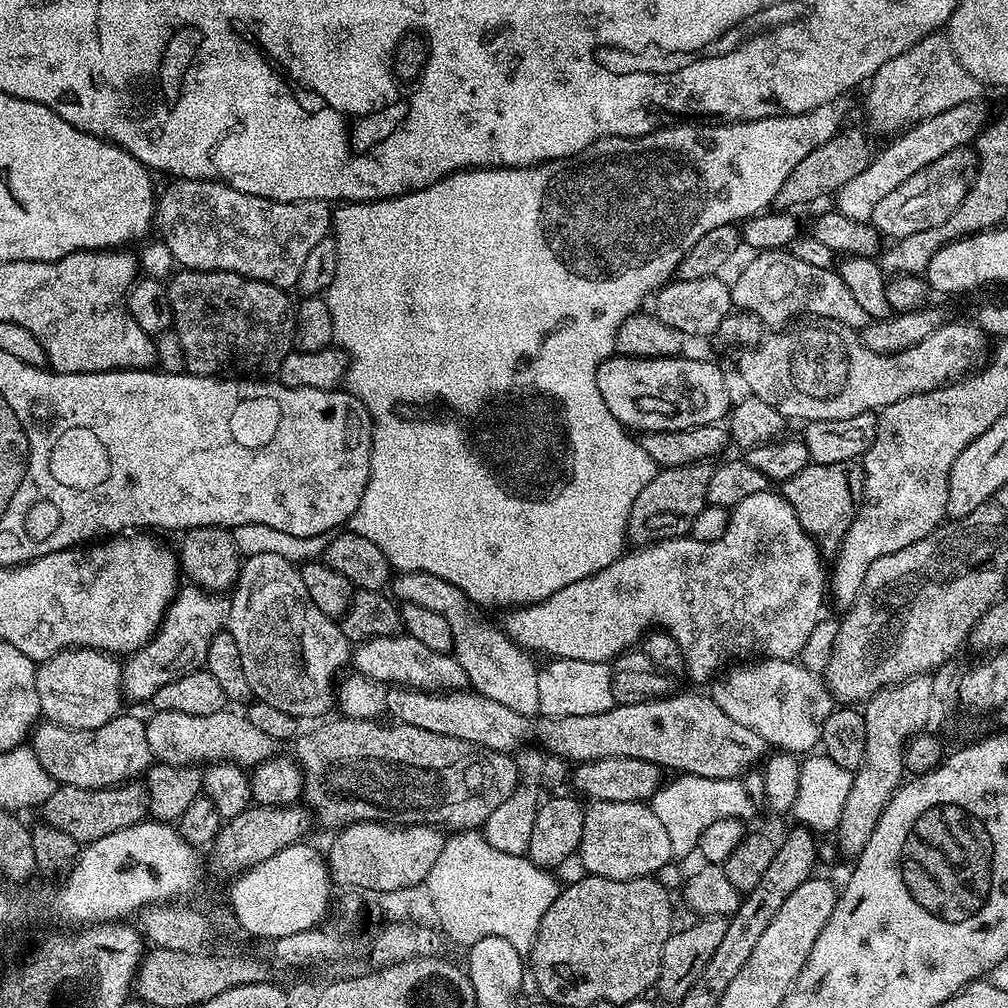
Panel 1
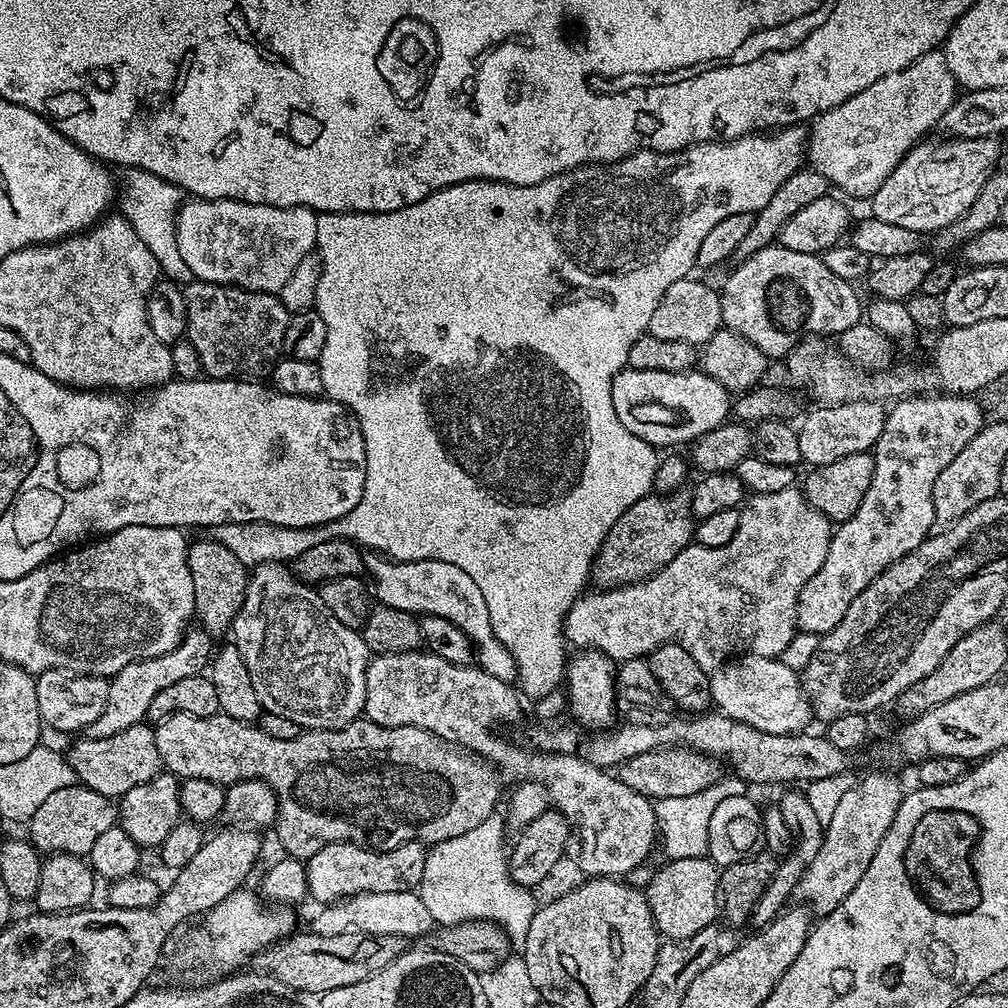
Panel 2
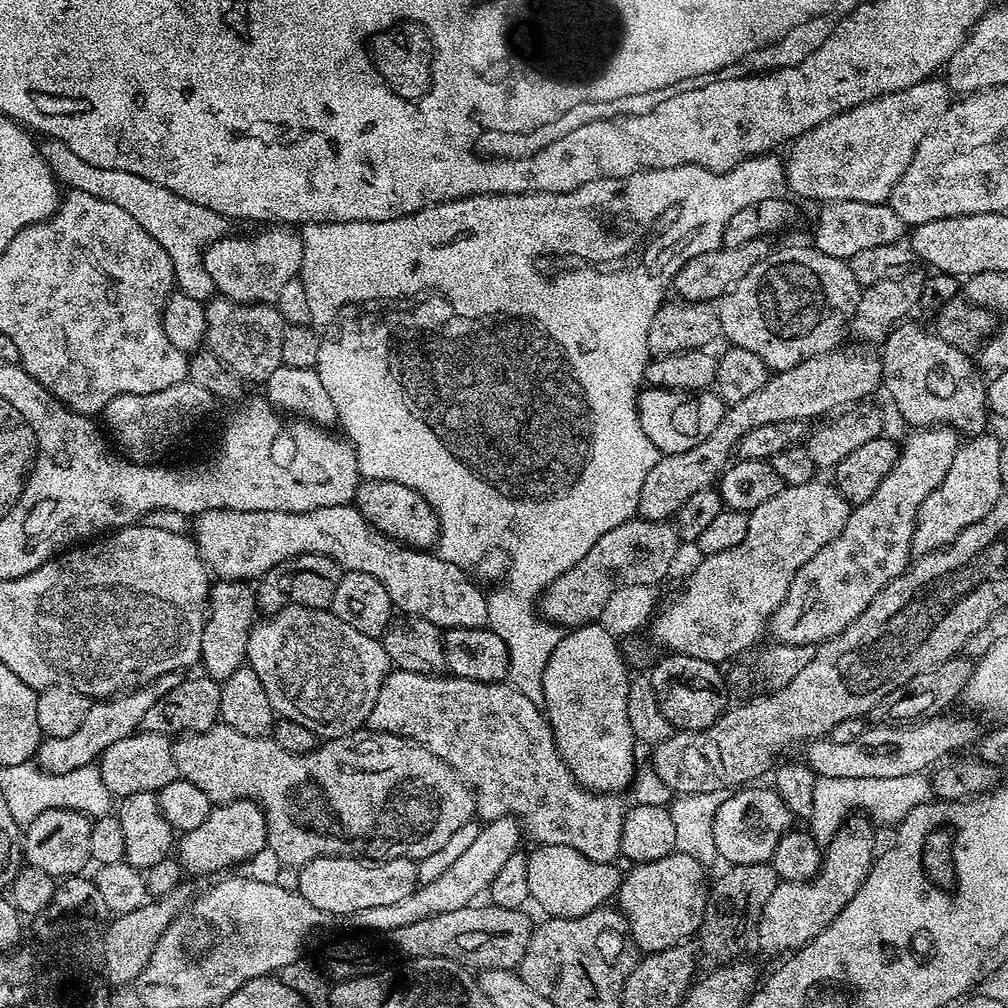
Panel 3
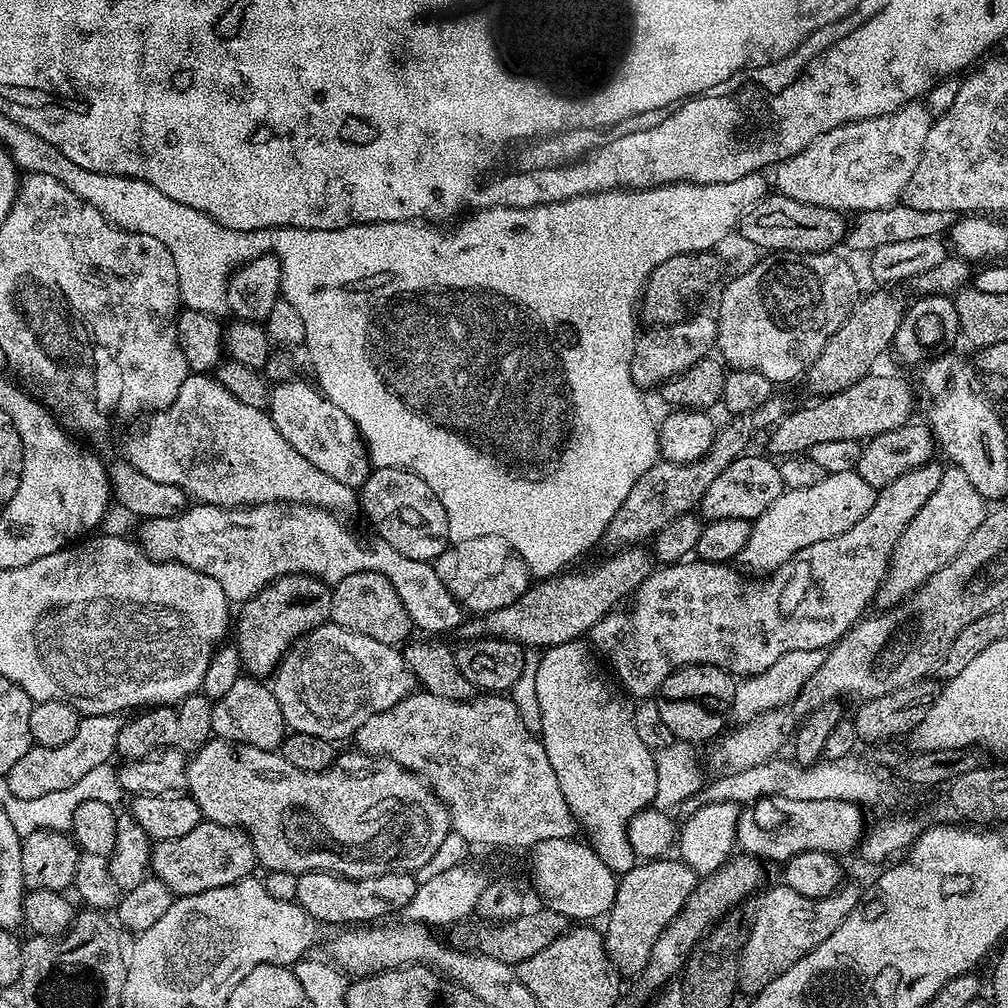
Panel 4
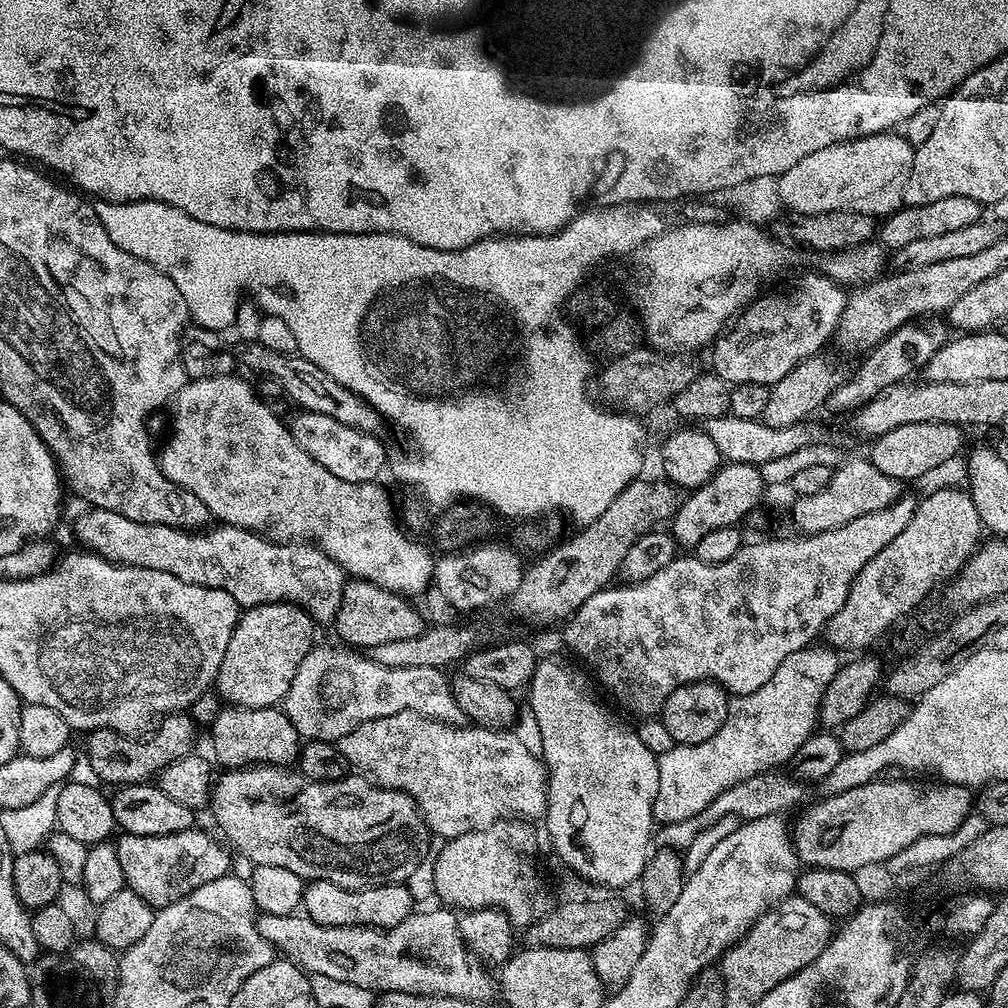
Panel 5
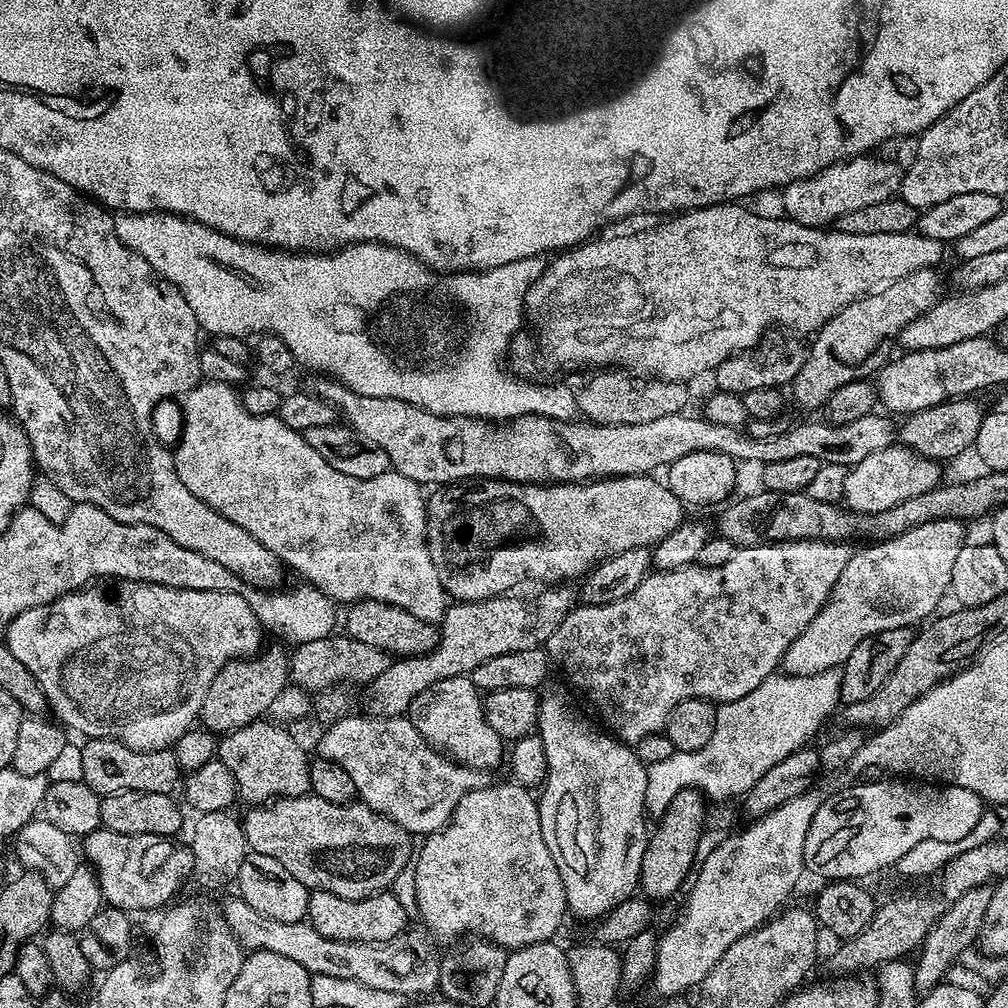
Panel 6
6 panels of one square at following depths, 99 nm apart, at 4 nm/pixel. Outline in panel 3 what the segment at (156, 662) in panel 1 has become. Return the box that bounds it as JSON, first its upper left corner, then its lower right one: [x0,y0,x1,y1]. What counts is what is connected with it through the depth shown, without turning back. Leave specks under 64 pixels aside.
[34,672,181,774]

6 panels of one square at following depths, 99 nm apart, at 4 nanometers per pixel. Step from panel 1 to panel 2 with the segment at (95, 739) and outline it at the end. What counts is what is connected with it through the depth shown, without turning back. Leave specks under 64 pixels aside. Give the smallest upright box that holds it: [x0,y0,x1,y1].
[66,723,162,798]

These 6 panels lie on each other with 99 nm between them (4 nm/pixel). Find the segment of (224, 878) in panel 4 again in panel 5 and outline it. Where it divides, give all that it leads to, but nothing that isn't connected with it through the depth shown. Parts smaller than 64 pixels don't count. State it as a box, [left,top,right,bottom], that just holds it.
[115,826,233,910]

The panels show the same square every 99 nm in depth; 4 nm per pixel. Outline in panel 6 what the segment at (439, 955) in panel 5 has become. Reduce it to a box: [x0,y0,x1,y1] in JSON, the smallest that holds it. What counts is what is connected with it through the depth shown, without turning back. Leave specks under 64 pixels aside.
[222,898,440,998]

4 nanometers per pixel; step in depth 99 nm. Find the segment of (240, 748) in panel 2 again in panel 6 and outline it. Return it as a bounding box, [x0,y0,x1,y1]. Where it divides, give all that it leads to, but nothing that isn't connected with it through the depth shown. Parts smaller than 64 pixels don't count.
[242,794,414,900]

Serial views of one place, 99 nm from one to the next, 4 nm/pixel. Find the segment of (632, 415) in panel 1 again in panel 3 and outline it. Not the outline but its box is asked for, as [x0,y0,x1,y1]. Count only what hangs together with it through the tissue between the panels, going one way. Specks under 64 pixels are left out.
[636,386,726,455]

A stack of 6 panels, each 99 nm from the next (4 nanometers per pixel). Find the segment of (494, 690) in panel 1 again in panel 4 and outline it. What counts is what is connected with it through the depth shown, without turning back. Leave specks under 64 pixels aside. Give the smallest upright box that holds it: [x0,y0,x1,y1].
[138,503,466,634]

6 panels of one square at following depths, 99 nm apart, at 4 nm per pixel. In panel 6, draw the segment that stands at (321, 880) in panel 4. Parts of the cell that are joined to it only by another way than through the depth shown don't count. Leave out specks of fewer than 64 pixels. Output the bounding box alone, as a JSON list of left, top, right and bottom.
[306,890,410,944]

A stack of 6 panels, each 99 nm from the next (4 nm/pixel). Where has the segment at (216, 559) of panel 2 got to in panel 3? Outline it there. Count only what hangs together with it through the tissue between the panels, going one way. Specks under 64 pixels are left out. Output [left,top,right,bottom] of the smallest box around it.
[200,580,258,682]

